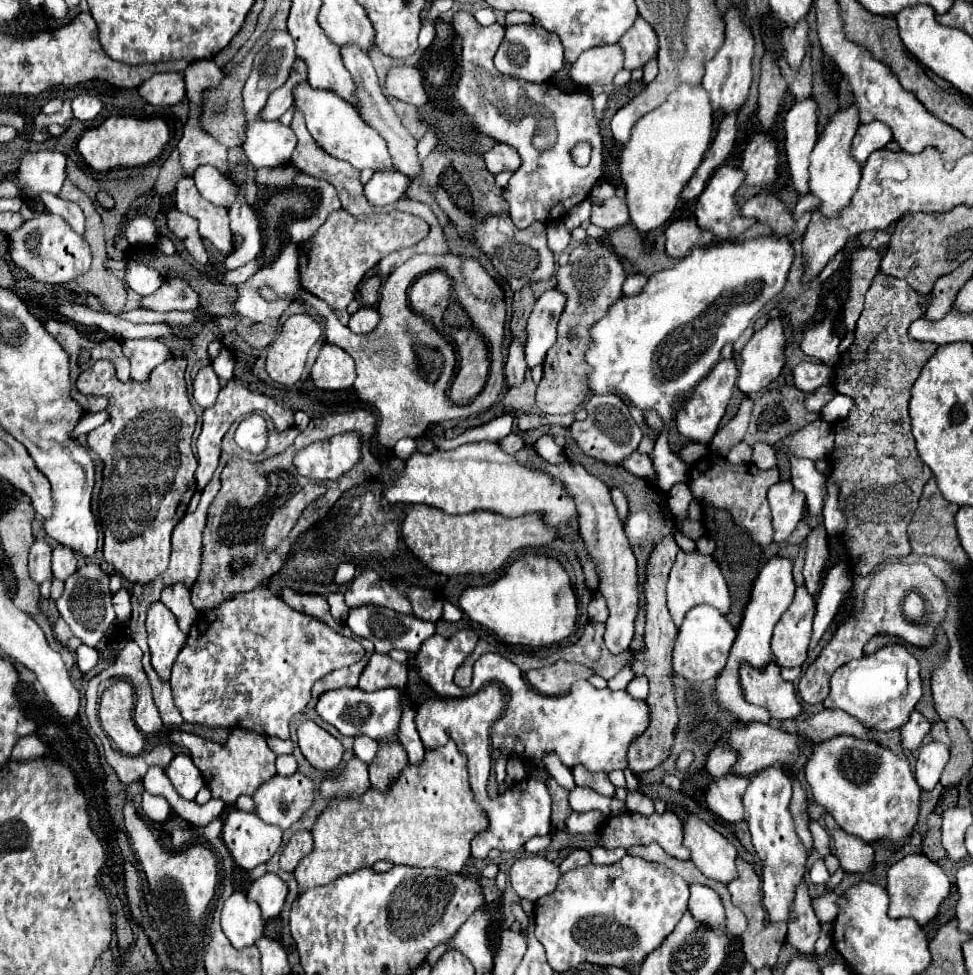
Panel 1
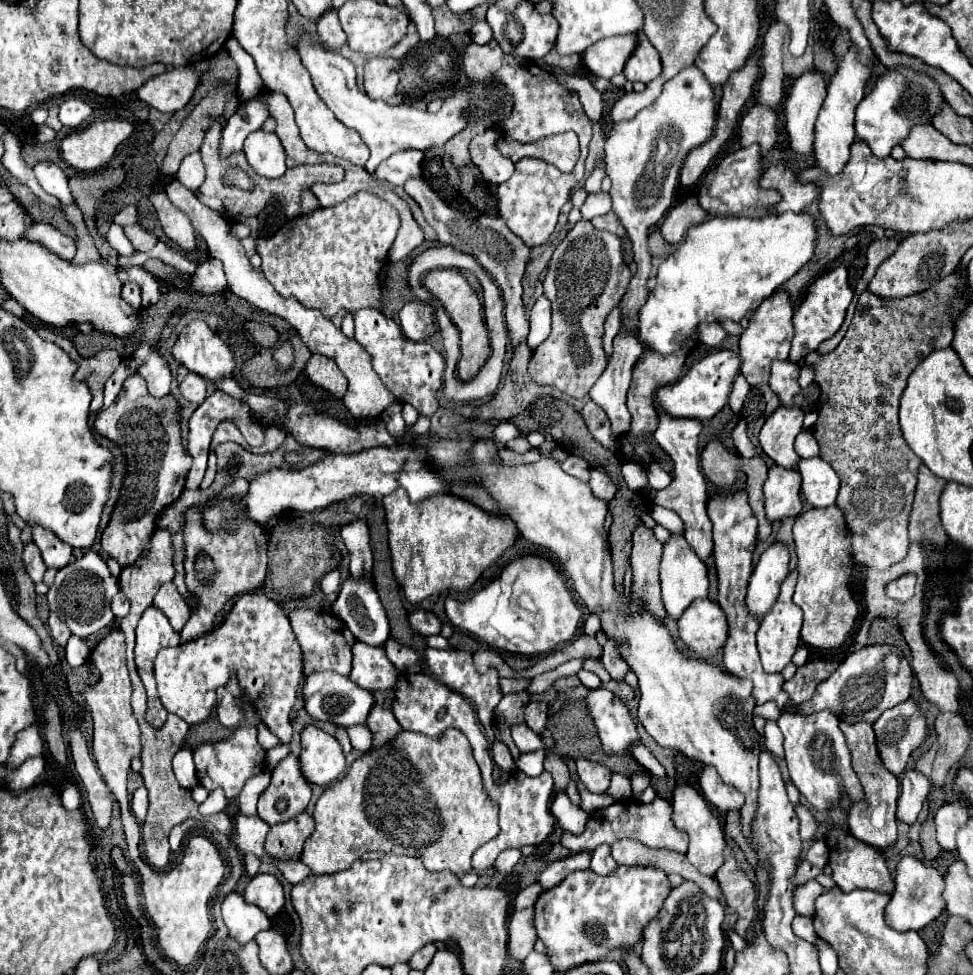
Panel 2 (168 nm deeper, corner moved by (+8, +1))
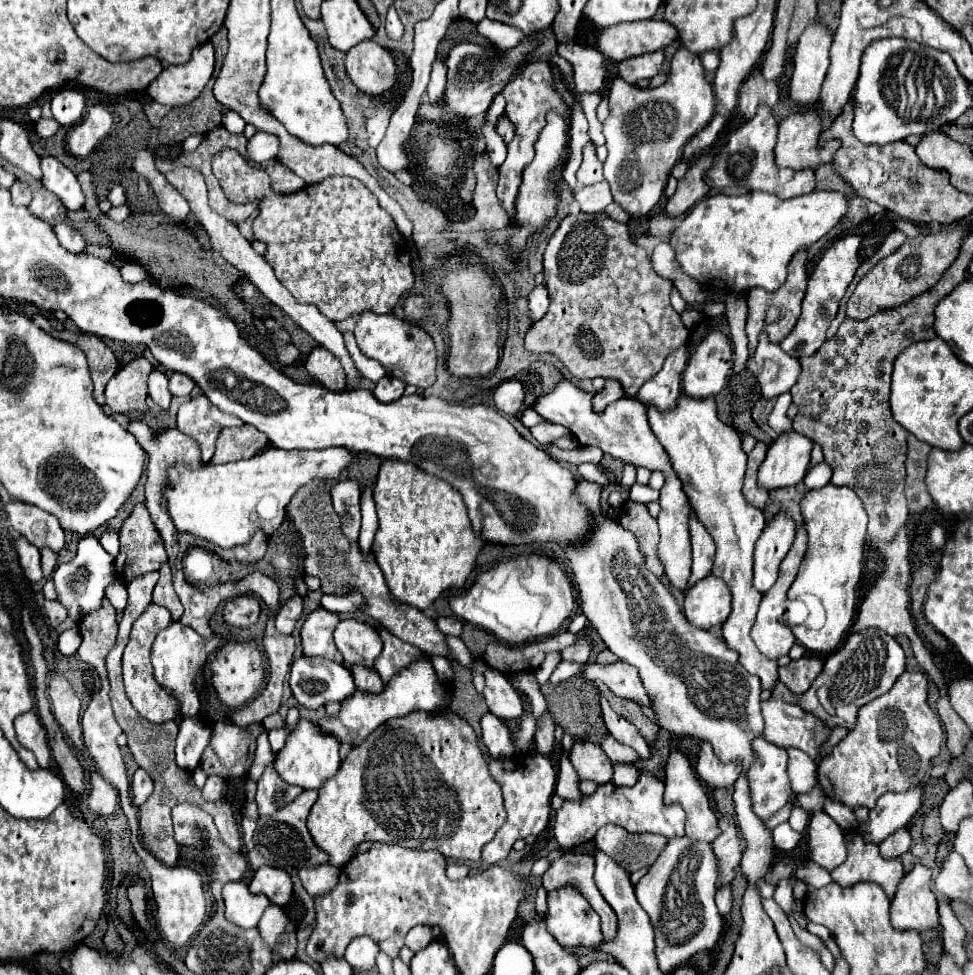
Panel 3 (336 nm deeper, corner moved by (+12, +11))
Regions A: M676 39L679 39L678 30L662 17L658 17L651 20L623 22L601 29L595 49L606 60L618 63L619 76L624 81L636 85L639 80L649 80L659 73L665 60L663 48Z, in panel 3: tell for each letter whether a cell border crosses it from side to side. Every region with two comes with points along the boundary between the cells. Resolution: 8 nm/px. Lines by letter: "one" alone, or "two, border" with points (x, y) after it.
A: two, border (662, 50), (647, 51), (639, 55), (627, 57), (618, 63)

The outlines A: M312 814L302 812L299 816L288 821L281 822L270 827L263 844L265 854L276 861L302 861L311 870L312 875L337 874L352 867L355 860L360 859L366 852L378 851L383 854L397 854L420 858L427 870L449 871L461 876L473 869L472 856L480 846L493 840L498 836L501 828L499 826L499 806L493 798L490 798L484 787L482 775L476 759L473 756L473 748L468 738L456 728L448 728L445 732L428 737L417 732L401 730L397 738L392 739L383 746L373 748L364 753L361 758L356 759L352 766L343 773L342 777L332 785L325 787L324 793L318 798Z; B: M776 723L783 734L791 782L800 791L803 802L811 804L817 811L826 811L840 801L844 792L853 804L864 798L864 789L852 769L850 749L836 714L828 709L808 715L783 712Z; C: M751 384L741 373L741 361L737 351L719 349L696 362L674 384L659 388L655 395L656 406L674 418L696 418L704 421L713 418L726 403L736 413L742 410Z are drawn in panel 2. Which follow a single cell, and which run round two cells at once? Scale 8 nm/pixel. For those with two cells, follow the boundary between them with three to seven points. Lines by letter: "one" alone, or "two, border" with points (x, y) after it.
A: two, border (312, 814), (314, 829), (305, 839), (301, 849), (301, 860)
B: one
C: two, border (740, 372), (733, 379), (728, 394), (729, 402)

